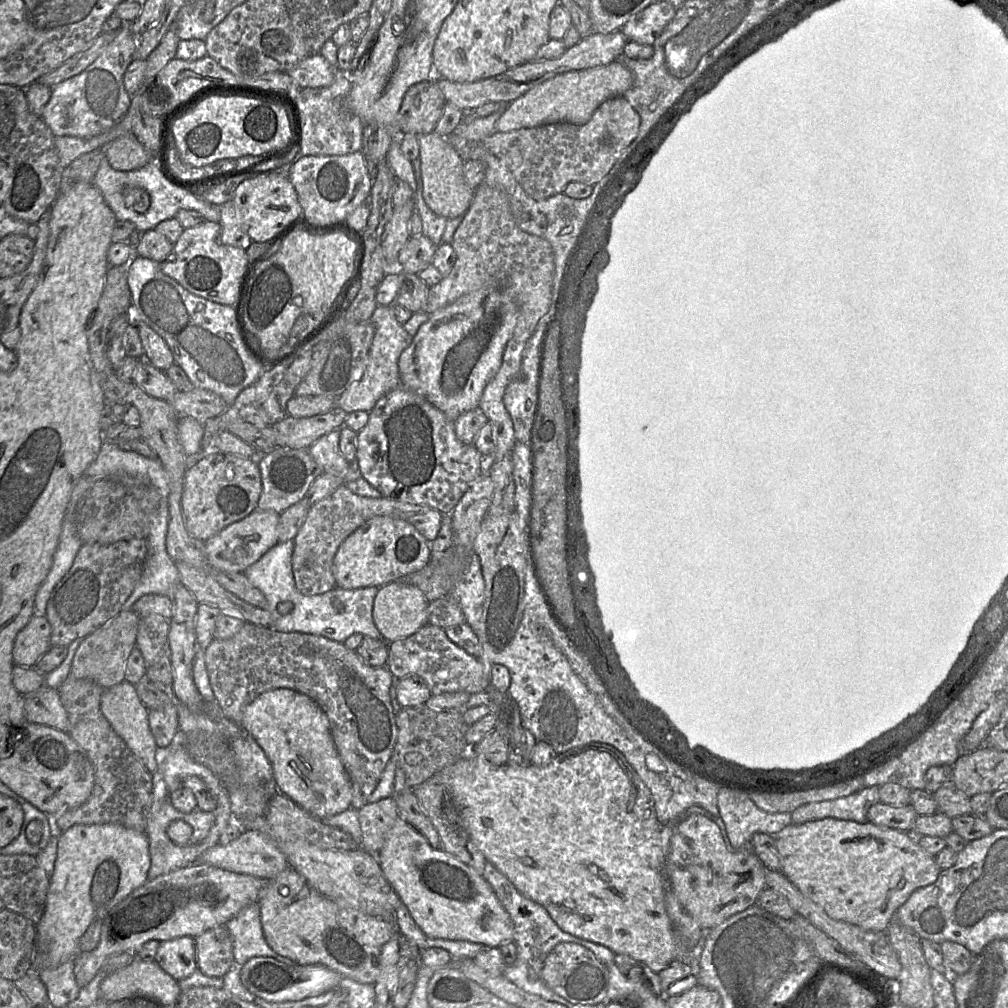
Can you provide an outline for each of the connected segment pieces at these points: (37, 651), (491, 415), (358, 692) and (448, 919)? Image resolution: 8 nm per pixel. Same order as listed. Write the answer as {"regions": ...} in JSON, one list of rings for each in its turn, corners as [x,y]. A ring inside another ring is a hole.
{"regions":[[[[35,613],[15,638],[12,651],[14,665],[35,667],[51,648],[50,638],[51,626],[46,616]]],[[[485,183],[480,184],[475,189],[472,203],[463,215],[462,222],[457,227],[450,244],[456,254],[455,264],[449,275],[443,277],[438,284],[429,287],[426,313],[431,314],[440,308],[452,304],[460,297],[478,290],[497,290],[501,292],[510,299],[517,310],[514,331],[506,344],[501,365],[493,378],[485,386],[477,407],[484,413],[495,430],[494,451],[490,457],[484,458],[488,464],[492,464],[504,458],[505,455],[512,455],[512,450],[516,442],[513,423],[504,406],[503,395],[508,384],[515,379],[520,372],[522,353],[528,339],[533,334],[540,318],[544,316],[549,309],[555,270],[554,253],[548,241],[538,236],[528,234],[516,225],[512,217],[507,194]]],[[[246,623],[229,639],[214,639],[205,650],[204,657],[215,702],[225,717],[240,726],[245,708],[266,691],[289,688],[314,700],[328,718],[334,745],[351,780],[351,807],[360,810],[368,803],[368,798],[393,754],[398,734],[396,714],[400,707],[395,694],[395,682],[398,679],[394,679],[386,666],[368,666],[343,643],[322,636],[300,632],[284,633],[269,626],[251,623]]],[[[401,818],[387,832],[377,857],[387,881],[427,936],[491,947],[513,941],[513,921],[485,878],[442,848],[433,848]]]]}

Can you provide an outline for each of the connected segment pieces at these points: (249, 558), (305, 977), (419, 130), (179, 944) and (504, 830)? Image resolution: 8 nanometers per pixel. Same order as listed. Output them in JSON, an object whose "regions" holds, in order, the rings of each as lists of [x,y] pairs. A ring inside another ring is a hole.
{"regions":[[[[255,510],[246,518],[235,522],[205,542],[209,563],[226,573],[243,573],[278,543],[277,527],[280,514],[275,511]]],[[[256,956],[240,966],[243,985],[256,997],[269,1002],[299,1001],[333,990],[342,980],[342,976],[320,964],[286,965],[272,957]]],[[[422,81],[407,90],[397,115],[402,133],[418,136],[434,131],[446,103],[437,81]]],[[[190,936],[161,941],[155,961],[176,981],[188,978],[198,970],[195,942]]],[[[592,743],[558,754],[544,766],[496,766],[484,756],[468,752],[449,766],[447,787],[461,820],[473,842],[485,858],[495,865],[525,897],[542,905],[555,923],[565,932],[578,938],[604,945],[615,954],[626,954],[659,973],[676,960],[683,960],[693,953],[684,951],[665,908],[666,883],[664,878],[664,852],[661,842],[661,824],[657,819],[653,796],[622,753],[613,746]]]]}

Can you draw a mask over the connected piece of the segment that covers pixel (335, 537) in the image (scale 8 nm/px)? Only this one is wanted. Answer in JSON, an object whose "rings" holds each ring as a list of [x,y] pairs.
{"rings":[[[346,484],[333,494],[312,505],[305,523],[294,538],[292,573],[295,587],[304,596],[324,594],[336,587],[332,574],[333,559],[339,546],[356,529],[377,516],[404,520],[413,525],[429,542],[433,542],[440,530],[443,514],[438,510],[391,498],[363,497],[353,493]]]}

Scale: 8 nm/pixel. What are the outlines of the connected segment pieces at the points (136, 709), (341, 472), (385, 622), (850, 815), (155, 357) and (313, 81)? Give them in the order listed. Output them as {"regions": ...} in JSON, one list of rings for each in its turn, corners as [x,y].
{"regions":[[[[124,681],[104,691],[101,697],[101,712],[113,730],[123,739],[133,754],[154,775],[158,771],[157,745],[148,723],[149,710],[139,699],[135,685]]],[[[339,430],[331,431],[318,439],[308,452],[323,473],[338,477],[346,483],[345,478],[350,469],[350,463],[341,454],[339,441]]],[[[391,582],[378,589],[372,608],[373,622],[388,644],[407,638],[427,625],[428,603],[418,587],[407,582]]],[[[865,784],[861,790],[846,796],[804,804],[791,813],[792,824],[799,825],[824,818],[863,824],[867,822],[869,808],[879,802],[879,789],[879,785]]],[[[136,322],[145,350],[145,360],[155,368],[166,372],[173,364],[173,354],[165,340],[143,322]]],[[[308,55],[287,71],[300,88],[321,88],[330,86],[336,77],[336,66],[332,66],[322,55]]]]}

